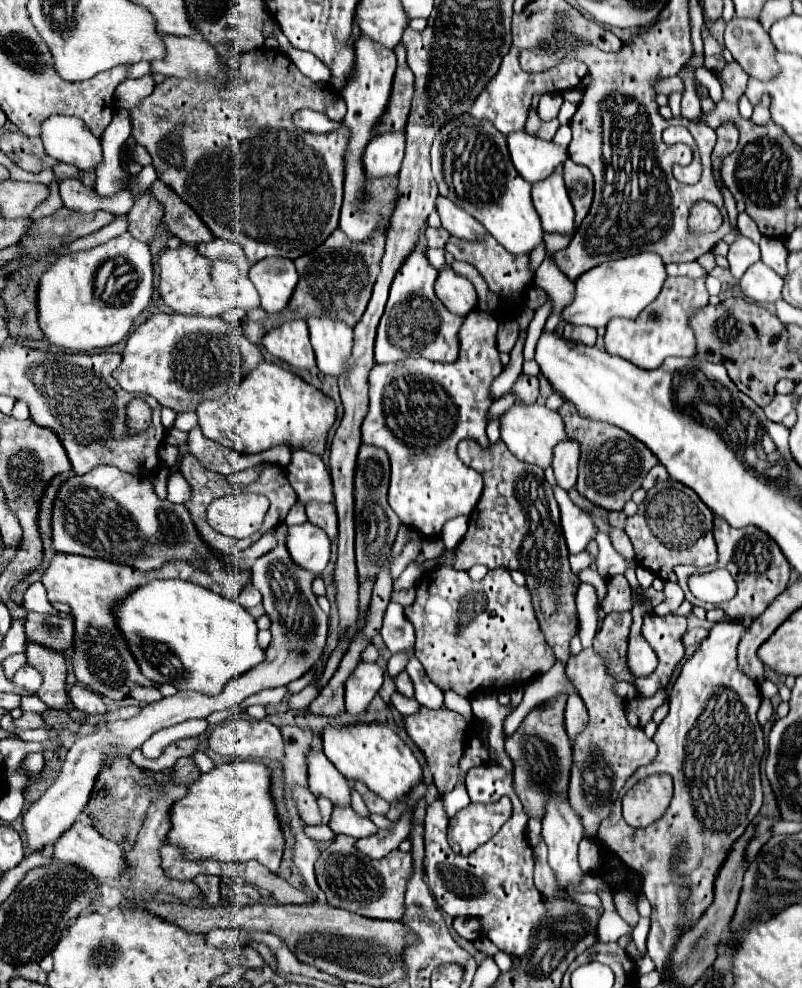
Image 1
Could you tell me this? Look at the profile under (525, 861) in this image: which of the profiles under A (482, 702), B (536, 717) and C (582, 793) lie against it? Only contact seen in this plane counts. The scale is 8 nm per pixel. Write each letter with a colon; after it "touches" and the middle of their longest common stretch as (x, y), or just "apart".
A: touches (506, 768)
B: touches (518, 796)
C: apart

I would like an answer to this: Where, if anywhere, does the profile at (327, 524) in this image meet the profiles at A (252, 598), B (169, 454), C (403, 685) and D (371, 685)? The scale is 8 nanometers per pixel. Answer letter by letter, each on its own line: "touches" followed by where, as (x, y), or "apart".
A: apart
B: apart
C: apart
D: apart

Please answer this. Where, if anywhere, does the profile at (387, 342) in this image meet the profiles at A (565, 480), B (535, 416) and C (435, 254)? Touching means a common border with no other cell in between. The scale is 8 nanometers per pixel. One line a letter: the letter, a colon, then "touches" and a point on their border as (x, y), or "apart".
A: apart
B: apart
C: touches (429, 260)

